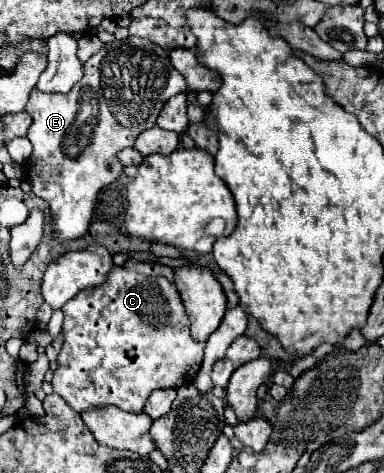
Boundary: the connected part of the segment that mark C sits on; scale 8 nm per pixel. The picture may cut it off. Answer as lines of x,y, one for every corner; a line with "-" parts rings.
131,260
123,266
113,266
105,284
101,286
95,286
95,288
85,288
81,290
81,294
77,294
73,300
69,300
63,308
63,314
65,314
65,322
63,322
63,348
57,356
57,370
53,372
53,390
65,398
69,402
69,406
75,410
75,412
83,412
91,406
107,406
107,404
113,404
113,406
119,406
121,410
127,410
127,412
143,412
143,406
149,398
149,394
155,390
155,388
179,388
183,384
189,384
195,374
199,372
201,368
201,360
203,360
203,348
205,344
201,342
195,342
189,334
189,316
185,312
185,306
183,306
183,300
179,296
179,290
175,286
175,270
165,266
165,274
149,274
145,272
145,268
137,266
137,260

